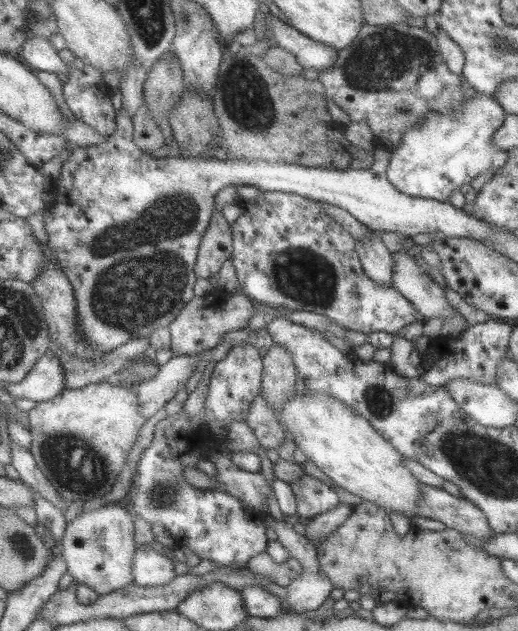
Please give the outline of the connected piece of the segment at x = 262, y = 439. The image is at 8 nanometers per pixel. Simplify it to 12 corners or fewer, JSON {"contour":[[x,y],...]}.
{"contour":[[255,397],[246,423],[262,447],[277,449],[285,437],[271,405]]}

